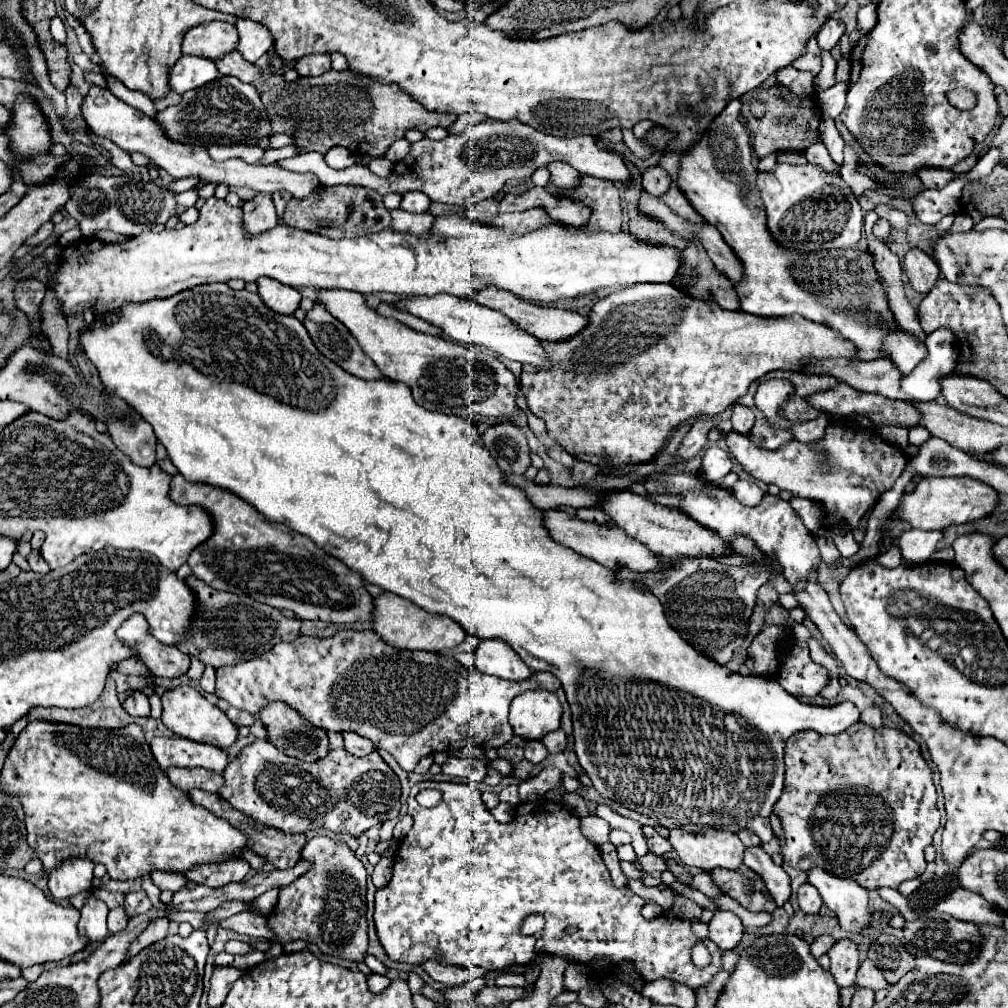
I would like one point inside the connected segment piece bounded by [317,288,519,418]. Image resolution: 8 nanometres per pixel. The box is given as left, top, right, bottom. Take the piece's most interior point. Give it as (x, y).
(445, 376)

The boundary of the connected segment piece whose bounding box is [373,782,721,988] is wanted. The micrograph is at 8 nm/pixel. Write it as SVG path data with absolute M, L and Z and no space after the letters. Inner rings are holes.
M419 782L411 788L407 804L407 814L413 818L413 826L397 850L393 880L375 892L375 930L391 960L411 966L437 960L447 966L501 970L533 962L537 954L535 944L537 940L543 940L543 952L571 962L589 962L593 958L611 964L615 962L615 966L631 962L645 982L667 978L689 988L701 988L715 976L715 972L719 972L721 952L709 938L705 940L705 946L713 956L711 964L703 970L693 966L691 948L697 944L697 936L693 934L689 920L677 918L673 912L657 916L657 922L641 916L645 904L643 898L629 888L615 888L599 848L581 834L579 818L563 804L539 800L539 814L517 814L509 824L499 824L485 808L481 792L473 784L453 782ZM423 788L439 790L441 804L435 808L421 808L415 796ZM529 914L541 914L545 918L543 930L533 936L521 934L523 920ZM567 928L575 928L575 932L565 934Z

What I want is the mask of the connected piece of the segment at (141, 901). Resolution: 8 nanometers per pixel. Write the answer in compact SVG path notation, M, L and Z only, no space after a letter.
M139 890L139 892L131 892L125 896L125 910L129 916L137 916L141 912L147 912L151 908L151 900L147 896L145 890Z

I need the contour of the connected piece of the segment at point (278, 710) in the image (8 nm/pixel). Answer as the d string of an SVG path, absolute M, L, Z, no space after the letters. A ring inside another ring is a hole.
M273 702L261 710L269 742L273 742L281 752L303 762L317 762L327 756L327 732L315 728L297 710L283 702Z

